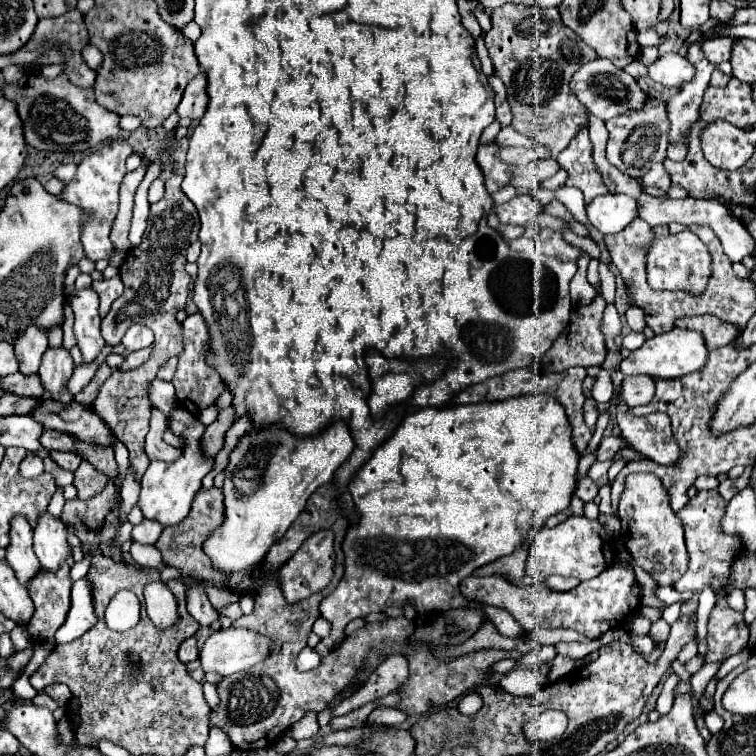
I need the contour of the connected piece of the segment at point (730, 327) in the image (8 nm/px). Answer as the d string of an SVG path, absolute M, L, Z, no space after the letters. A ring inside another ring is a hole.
M702 315L702 317L682 317L676 321L676 327L680 329L694 329L694 331L700 331L706 339L706 345L710 349L716 349L716 347L722 347L726 343L730 343L740 327L734 325L734 323L726 323L714 315Z

